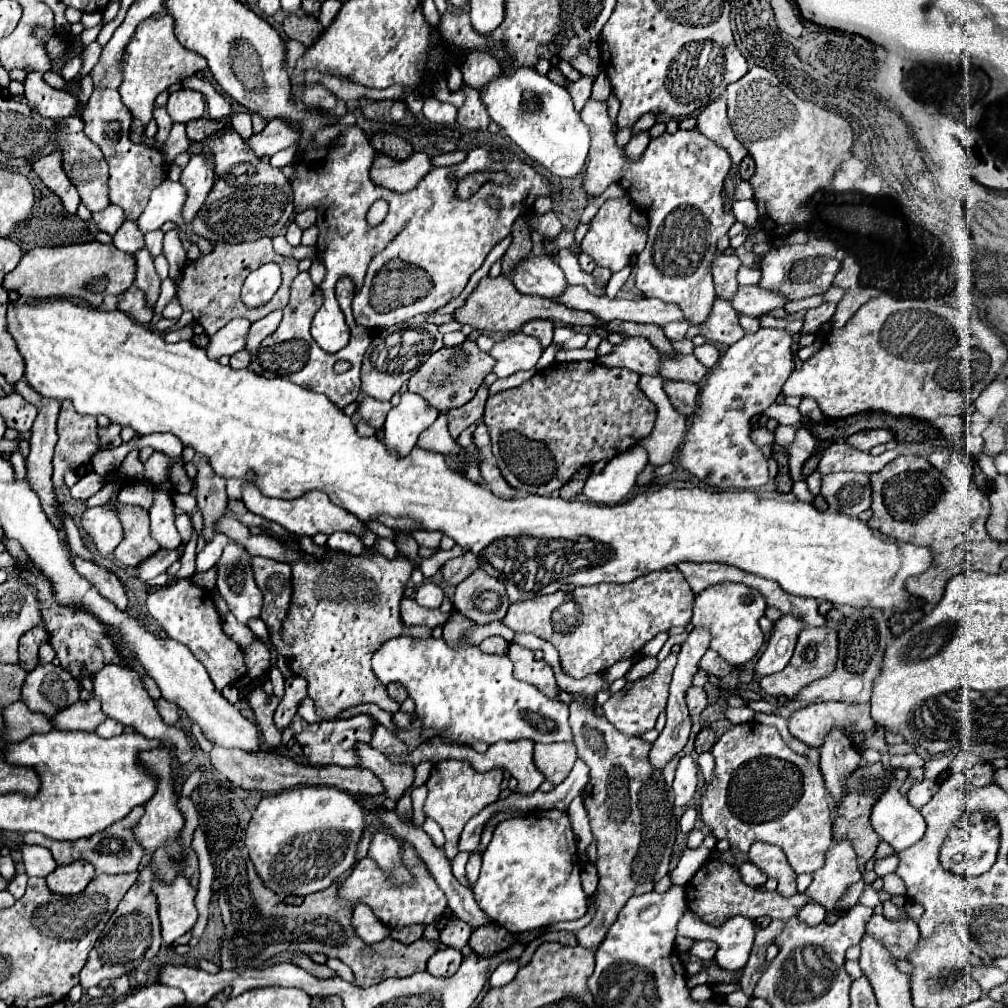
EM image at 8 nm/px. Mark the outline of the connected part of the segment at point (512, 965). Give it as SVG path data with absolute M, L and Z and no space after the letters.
M506 961L498 965L498 969L490 977L490 987L504 987L516 977L516 971L518 971L518 961Z

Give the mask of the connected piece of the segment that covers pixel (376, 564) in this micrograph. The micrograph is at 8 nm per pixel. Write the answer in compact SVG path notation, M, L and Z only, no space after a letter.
M326 549L322 559L308 555L306 551L302 553L302 559L290 563L292 601L282 629L270 633L272 647L288 661L288 665L292 661L294 675L308 681L308 697L312 697L320 717L334 719L342 711L362 703L376 703L378 707L396 713L400 703L388 697L386 685L374 675L370 659L388 639L426 639L432 635L432 629L406 627L400 619L400 599L414 571L412 563L402 555L386 559L372 549L362 555Z

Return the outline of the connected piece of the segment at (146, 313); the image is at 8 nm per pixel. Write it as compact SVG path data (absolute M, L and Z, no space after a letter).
M132 285L126 293L118 297L116 309L128 313L136 323L148 325L152 321L152 311L146 307L146 299L142 297L142 291L136 285Z

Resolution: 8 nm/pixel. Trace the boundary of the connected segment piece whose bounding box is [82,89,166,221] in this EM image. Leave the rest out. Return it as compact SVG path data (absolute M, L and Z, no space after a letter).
M94 89L82 113L82 121L84 121L86 137L100 147L100 151L104 153L104 159L108 161L110 203L124 209L126 221L136 221L142 209L146 207L150 191L166 179L166 163L160 149L150 149L130 139L132 113L120 101L120 95L116 89Z

